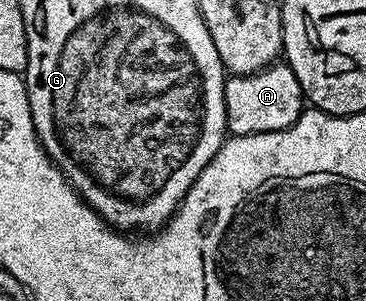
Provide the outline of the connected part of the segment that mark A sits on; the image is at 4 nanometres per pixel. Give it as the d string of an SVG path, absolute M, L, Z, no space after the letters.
M276 61L252 75L231 75L224 82L227 130L231 135L252 135L289 129L305 110L305 96L293 69Z

